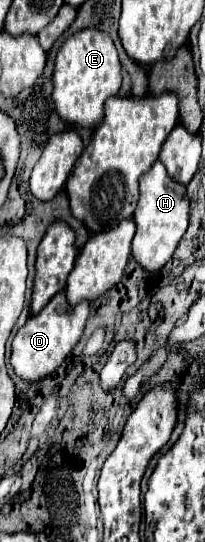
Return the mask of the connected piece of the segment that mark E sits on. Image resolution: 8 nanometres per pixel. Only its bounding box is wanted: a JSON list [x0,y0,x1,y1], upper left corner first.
[53,29,121,127]

